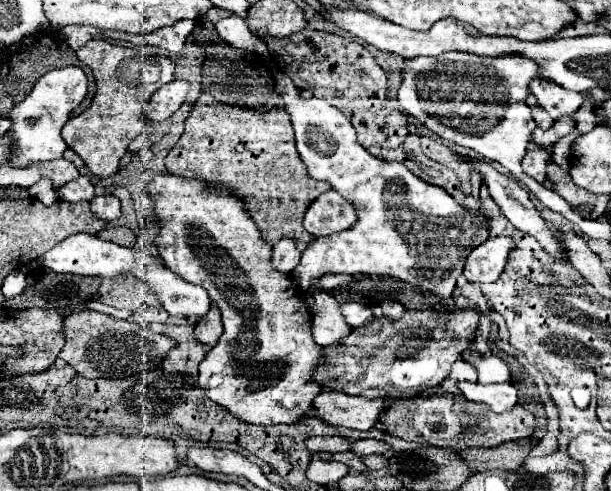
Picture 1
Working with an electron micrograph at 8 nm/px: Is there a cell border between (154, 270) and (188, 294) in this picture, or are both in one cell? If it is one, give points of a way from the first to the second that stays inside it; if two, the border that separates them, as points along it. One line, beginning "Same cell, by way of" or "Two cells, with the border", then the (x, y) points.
Same cell, by way of (169, 287)

